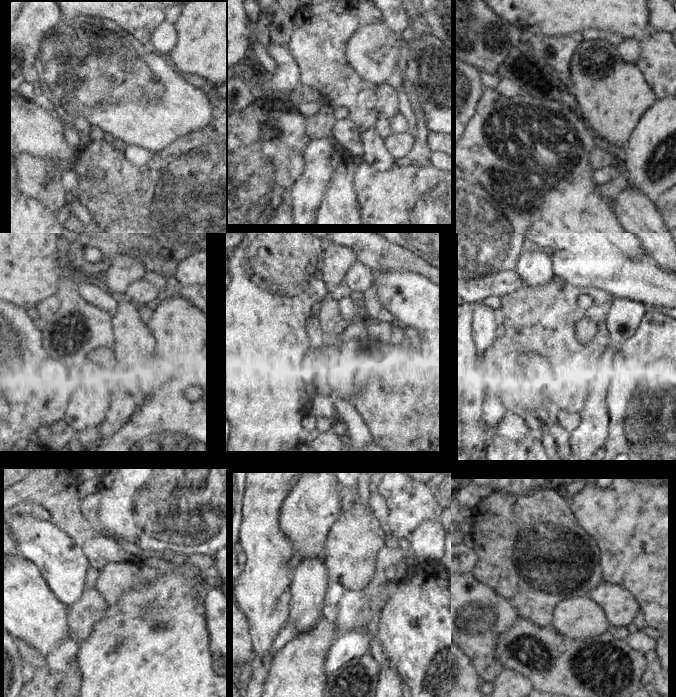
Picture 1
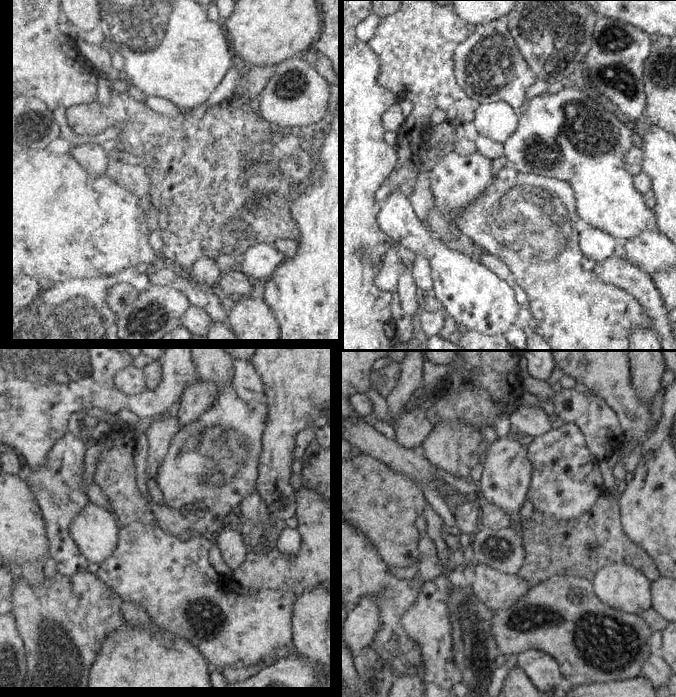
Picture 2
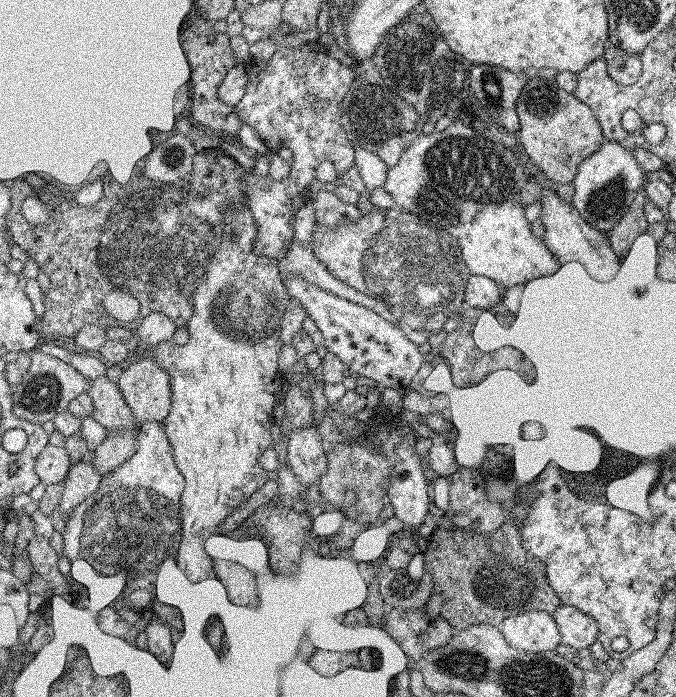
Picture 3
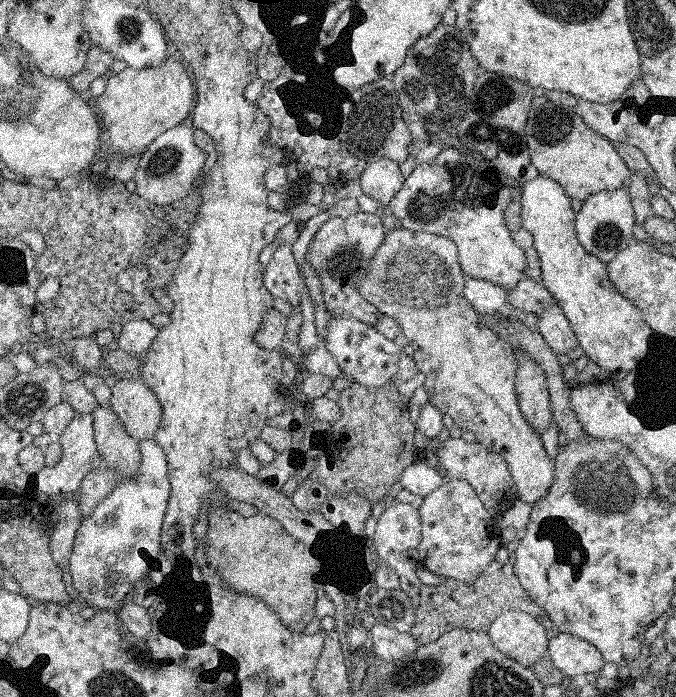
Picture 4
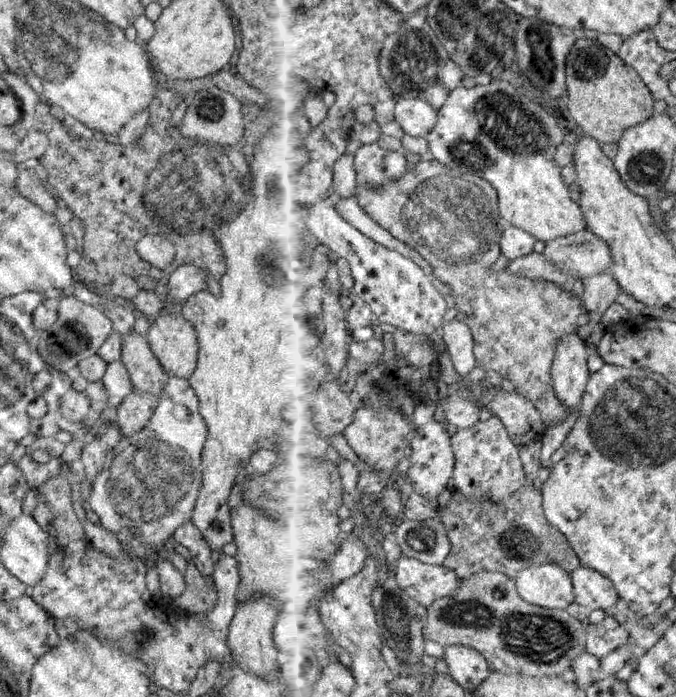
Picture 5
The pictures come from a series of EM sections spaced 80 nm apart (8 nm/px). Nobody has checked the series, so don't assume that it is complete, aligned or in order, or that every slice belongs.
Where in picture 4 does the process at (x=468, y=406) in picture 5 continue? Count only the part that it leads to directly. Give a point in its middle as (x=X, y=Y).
(x=423, y=479)

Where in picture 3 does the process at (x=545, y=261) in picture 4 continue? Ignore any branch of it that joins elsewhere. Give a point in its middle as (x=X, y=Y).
(x=588, y=257)

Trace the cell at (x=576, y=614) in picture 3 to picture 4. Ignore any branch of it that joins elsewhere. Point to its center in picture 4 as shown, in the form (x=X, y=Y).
(x=576, y=656)

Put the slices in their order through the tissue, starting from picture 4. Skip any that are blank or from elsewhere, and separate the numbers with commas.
4, 2, 5, 3, 1

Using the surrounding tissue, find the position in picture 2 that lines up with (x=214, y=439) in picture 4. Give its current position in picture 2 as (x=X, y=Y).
(x=309, y=365)

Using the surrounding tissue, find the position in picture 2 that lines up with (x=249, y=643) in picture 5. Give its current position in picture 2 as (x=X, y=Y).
(x=314, y=620)

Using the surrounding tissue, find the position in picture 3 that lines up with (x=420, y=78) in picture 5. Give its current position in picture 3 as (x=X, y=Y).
(x=372, y=130)

